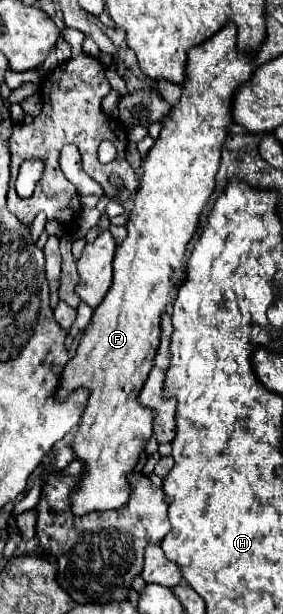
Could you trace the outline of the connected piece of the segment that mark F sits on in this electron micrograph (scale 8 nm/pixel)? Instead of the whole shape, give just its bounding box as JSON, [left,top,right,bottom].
[55,22,253,514]

